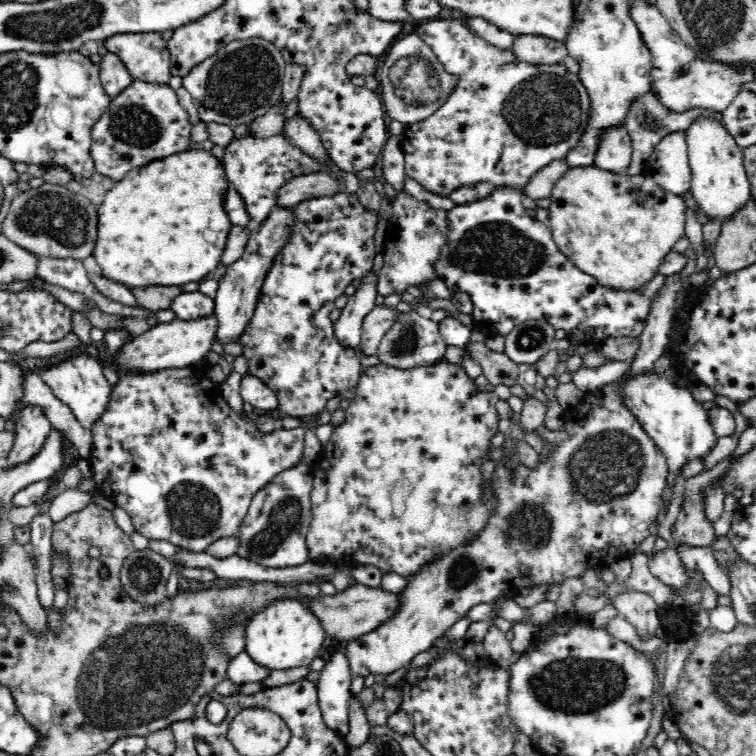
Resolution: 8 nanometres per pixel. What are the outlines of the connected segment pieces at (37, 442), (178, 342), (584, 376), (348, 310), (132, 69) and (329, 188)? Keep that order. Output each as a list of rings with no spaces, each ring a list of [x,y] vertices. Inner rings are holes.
[[[31,407],[24,410],[15,424],[16,440],[5,458],[4,467],[16,468],[34,460],[42,452],[44,442],[52,430],[53,428],[40,409]]]
[[[213,314],[211,318],[203,320],[186,322],[176,319],[171,323],[159,323],[134,341],[122,344],[116,354],[101,356],[98,361],[103,362],[119,377],[134,372],[150,374],[158,370],[195,366],[198,360],[205,358],[204,355],[212,348],[213,342],[216,342],[215,321]]]
[[[629,360],[624,362],[608,362],[606,364],[588,367],[581,365],[573,372],[573,382],[584,393],[593,391],[603,384],[621,378],[621,374],[627,369]]]
[[[371,274],[363,280],[363,286],[349,297],[348,303],[340,311],[340,316],[333,323],[334,338],[342,347],[358,350],[361,345],[362,320],[375,308],[375,298],[378,295],[378,279]]]
[[[160,31],[147,33],[113,34],[106,40],[108,52],[112,51],[124,61],[124,65],[135,80],[156,84],[168,84],[171,74],[170,51],[166,37]]]
[[[323,170],[308,175],[298,175],[277,188],[274,204],[279,207],[291,207],[302,199],[333,193],[338,189],[344,189],[344,184],[338,184]]]

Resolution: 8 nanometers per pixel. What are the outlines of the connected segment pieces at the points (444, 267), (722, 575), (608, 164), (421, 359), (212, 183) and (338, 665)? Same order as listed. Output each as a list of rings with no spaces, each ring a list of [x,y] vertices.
[[[495,188],[494,192],[488,198],[479,199],[476,202],[466,203],[464,205],[455,205],[446,215],[446,230],[445,241],[439,246],[438,256],[433,262],[434,264],[434,280],[420,284],[420,297],[418,303],[422,305],[429,305],[435,300],[454,299],[459,293],[470,295],[470,301],[474,305],[473,317],[475,323],[486,324],[488,328],[494,331],[494,336],[504,337],[509,334],[518,324],[529,321],[546,321],[552,325],[554,331],[562,330],[566,332],[566,336],[570,337],[574,343],[590,343],[601,342],[608,337],[624,336],[624,337],[638,337],[644,330],[645,322],[650,314],[650,302],[654,298],[654,294],[662,288],[664,277],[656,275],[650,278],[644,286],[638,286],[636,289],[612,289],[608,286],[603,286],[596,281],[596,278],[586,275],[585,272],[579,270],[574,263],[557,247],[550,234],[549,227],[540,221],[536,221],[534,217],[526,215],[524,207],[520,204],[522,200],[521,194],[515,192],[511,188]]]
[[[681,547],[676,550],[684,566],[700,572],[717,594],[729,595],[730,581],[727,577],[727,570],[718,563],[711,547],[694,549]]]
[[[618,126],[614,130],[606,130],[606,134],[602,134],[600,139],[602,142],[598,146],[594,164],[612,174],[625,174],[633,153],[631,138],[625,127]]]
[[[396,311],[394,322],[381,339],[375,355],[378,362],[384,366],[410,370],[418,366],[436,366],[438,362],[444,360],[446,349],[447,345],[440,335],[438,323],[422,318],[415,311]]]
[[[200,146],[158,159],[130,170],[105,194],[97,207],[97,237],[92,256],[104,279],[128,289],[150,286],[182,286],[202,282],[220,267],[226,235],[231,227],[223,207],[223,192],[230,185],[225,170]]]
[[[338,652],[331,656],[320,671],[316,684],[322,722],[342,737],[348,734],[350,728],[349,698],[353,677],[346,655]]]

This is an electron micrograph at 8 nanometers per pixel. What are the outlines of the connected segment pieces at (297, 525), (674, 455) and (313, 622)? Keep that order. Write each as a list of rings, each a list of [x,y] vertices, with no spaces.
[[[302,462],[275,476],[254,493],[246,516],[238,525],[236,554],[264,568],[298,566],[309,560],[306,533],[311,521],[312,467]]]
[[[650,372],[620,382],[620,395],[634,417],[643,426],[653,443],[666,459],[670,470],[681,470],[694,460],[702,460],[716,445],[717,437],[709,422],[708,411],[698,404],[685,387],[676,387]]]
[[[278,600],[270,602],[262,612],[253,615],[245,626],[246,654],[258,665],[268,670],[288,670],[309,666],[322,648],[325,632],[319,620],[301,602]]]

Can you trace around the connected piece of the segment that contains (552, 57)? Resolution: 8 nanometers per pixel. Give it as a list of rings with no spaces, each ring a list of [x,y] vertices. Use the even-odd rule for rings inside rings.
[[[531,34],[515,37],[511,50],[521,61],[536,66],[562,65],[569,55],[564,42]]]

